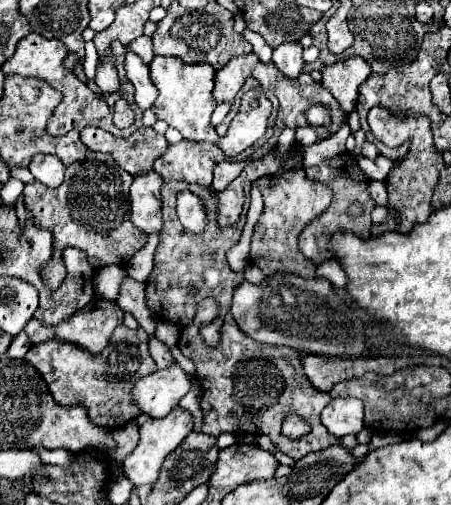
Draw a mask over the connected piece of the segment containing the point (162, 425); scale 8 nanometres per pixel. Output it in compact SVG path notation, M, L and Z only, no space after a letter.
M175 406L165 418L159 418L159 420L147 420L139 432L141 432L141 440L137 444L137 448L123 460L123 474L125 478L133 484L133 486L141 486L141 484L151 484L155 482L157 474L159 474L159 468L165 460L165 456L169 452L173 452L181 442L183 438L193 430L193 416L183 410L181 406Z

